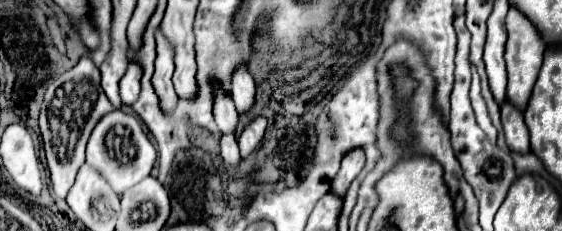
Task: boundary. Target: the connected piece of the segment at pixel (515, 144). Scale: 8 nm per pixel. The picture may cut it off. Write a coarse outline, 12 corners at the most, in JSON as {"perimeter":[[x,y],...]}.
{"perimeter":[[509,100],[501,104],[507,146],[529,152],[523,112]]}

